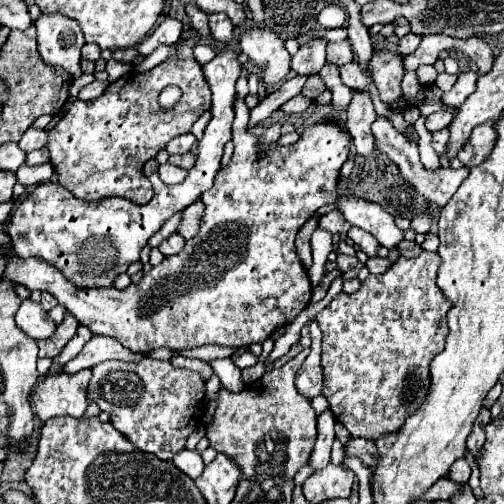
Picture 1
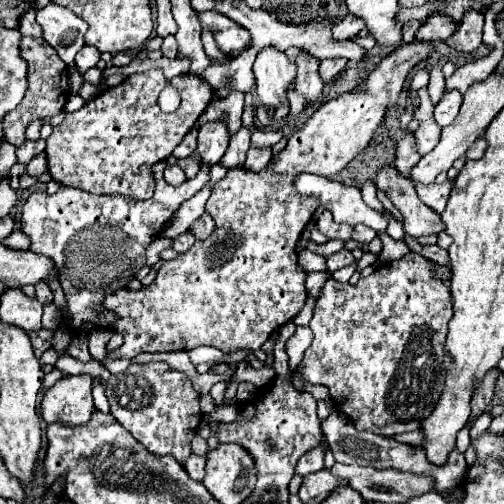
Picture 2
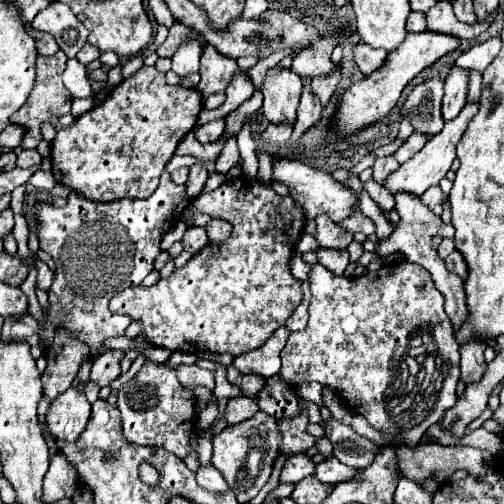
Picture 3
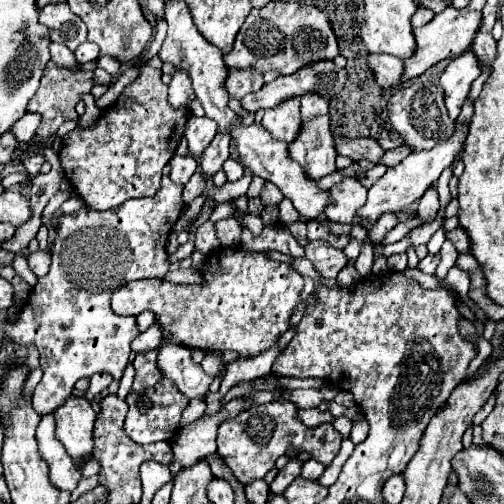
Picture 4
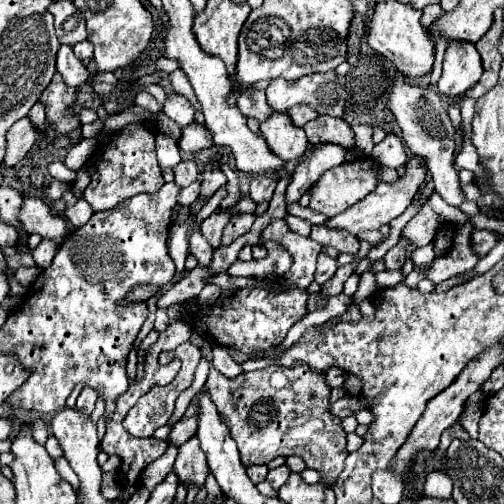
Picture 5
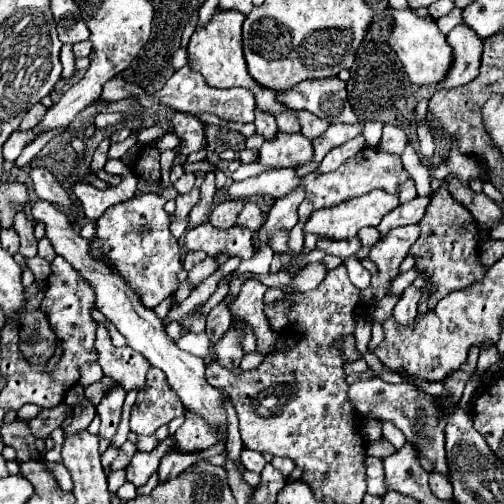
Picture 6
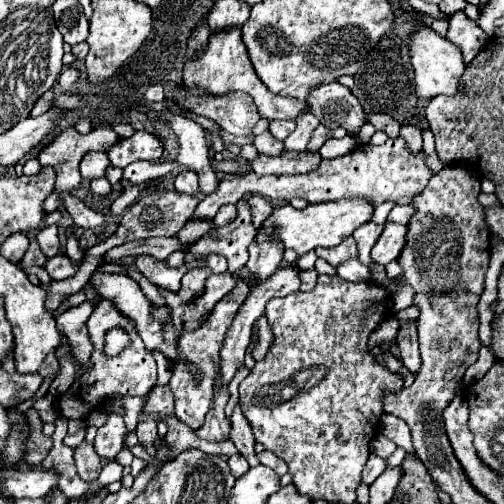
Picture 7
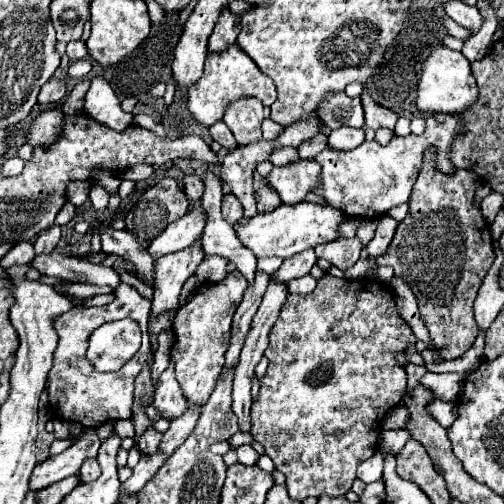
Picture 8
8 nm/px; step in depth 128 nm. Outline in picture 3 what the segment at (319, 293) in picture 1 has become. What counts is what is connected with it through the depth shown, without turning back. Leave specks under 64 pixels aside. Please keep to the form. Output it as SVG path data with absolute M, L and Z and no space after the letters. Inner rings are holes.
M294 252L292 258L290 258L290 270L292 270L292 276L298 278L298 280L308 280L308 272L310 272L310 266L302 260L302 254L300 252Z

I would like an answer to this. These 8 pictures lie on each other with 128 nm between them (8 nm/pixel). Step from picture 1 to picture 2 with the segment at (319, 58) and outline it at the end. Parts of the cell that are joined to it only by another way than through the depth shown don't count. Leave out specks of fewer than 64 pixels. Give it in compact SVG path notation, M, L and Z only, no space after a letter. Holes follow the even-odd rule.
M300 52L298 60L296 60L298 76L296 76L296 88L294 90L306 98L306 106L316 104L316 100L320 98L320 94L324 90L324 84L318 76L318 64L320 64L320 60L306 54L306 52Z

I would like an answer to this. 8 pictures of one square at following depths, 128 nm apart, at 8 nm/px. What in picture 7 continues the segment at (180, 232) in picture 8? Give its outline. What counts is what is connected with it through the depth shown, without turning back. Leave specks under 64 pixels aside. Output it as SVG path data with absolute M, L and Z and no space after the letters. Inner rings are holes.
M398 136L394 140L386 140L386 144L382 144L382 146L360 144L342 158L322 160L318 170L302 174L302 176L256 176L254 172L250 172L242 178L226 178L220 182L220 186L214 194L204 196L204 200L196 206L192 220L212 220L220 206L236 204L242 196L256 194L256 192L260 196L276 198L276 200L284 200L284 202L290 202L294 196L306 198L310 204L336 202L342 198L362 196L366 200L372 200L372 206L380 206L384 200L394 202L394 204L410 204L412 198L422 188L426 188L430 176L432 176L432 170L426 164L424 150L420 150L416 154L408 152L404 138Z

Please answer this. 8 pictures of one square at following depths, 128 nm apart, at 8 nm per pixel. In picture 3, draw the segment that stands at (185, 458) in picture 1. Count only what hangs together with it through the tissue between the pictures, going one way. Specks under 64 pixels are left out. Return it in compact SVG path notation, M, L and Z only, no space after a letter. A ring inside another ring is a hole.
M200 466L196 472L196 482L208 492L216 492L216 494L228 492L228 484L224 484L224 476L220 476L220 472L212 466L206 466L206 468Z

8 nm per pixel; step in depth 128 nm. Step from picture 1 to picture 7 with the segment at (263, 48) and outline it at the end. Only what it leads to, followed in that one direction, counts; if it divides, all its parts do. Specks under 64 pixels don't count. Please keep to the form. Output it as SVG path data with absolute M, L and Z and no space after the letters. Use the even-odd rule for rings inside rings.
M284 152L280 156L264 156L260 154L258 160L252 164L252 170L258 176L292 176L292 174L308 174L318 168L320 164L318 152Z

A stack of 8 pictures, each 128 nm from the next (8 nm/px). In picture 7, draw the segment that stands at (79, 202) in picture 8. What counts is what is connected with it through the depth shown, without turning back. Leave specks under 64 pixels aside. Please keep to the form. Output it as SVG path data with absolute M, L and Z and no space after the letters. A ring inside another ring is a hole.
M68 126L68 128L64 128L60 134L56 134L56 136L40 150L40 164L52 166L57 175L55 191L48 196L48 200L44 202L44 210L46 210L46 212L58 210L61 204L60 195L65 192L71 193L74 189L80 187L82 176L79 171L79 164L86 152L96 150L96 148L102 148L102 152L108 152L116 142L118 142L118 140L116 140L116 132L112 132L110 128L96 128L96 130L90 130L88 134L80 134L76 128Z

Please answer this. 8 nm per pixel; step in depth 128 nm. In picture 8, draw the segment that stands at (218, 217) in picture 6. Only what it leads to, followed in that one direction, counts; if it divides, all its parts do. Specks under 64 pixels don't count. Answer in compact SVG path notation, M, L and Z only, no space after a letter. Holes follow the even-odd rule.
M226 192L224 194L224 200L222 200L222 216L230 224L236 222L236 220L240 220L244 216L244 208L240 208L240 200L236 200L236 196L232 196L232 192Z

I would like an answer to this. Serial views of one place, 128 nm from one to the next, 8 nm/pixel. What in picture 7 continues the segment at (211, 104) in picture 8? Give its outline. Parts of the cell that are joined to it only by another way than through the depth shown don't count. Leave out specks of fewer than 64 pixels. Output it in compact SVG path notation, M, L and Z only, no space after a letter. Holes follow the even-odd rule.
M240 28L216 32L216 36L212 34L204 54L200 54L198 60L194 60L194 62L184 64L184 84L186 84L188 90L202 88L204 92L208 92L212 96L224 96L228 92L242 90L242 92L246 92L246 94L250 94L254 98L256 106L260 108L260 116L268 118L268 120L276 120L276 118L290 118L290 120L294 120L304 110L302 102L292 100L292 98L276 96L256 76L256 70L252 68L252 62L248 60L248 52L246 52L244 42L240 38Z

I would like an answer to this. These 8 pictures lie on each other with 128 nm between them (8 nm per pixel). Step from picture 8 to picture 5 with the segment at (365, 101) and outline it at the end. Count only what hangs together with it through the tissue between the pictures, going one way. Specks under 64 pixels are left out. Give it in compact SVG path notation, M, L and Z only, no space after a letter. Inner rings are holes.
M386 134L386 138L374 146L370 156L378 164L388 166L388 168L398 168L400 164L404 164L408 160L406 148L404 148L402 140L396 134Z

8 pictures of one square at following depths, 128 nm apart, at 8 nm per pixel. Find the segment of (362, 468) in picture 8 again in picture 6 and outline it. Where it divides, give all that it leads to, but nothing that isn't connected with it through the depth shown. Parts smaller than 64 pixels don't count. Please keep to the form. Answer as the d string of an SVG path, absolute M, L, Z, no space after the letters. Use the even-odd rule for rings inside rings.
M368 456L366 462L366 484L368 484L368 492L372 496L384 496L386 494L386 486L384 486L384 466L380 458Z

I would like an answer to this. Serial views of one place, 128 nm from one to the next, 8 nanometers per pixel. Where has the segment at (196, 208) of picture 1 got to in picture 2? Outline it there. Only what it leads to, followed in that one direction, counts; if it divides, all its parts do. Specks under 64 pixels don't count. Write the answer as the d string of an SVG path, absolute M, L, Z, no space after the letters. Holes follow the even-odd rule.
M204 214L190 230L194 232L194 236L198 238L198 240L206 240L212 232L214 232L214 220L212 220L212 216L208 216L208 214Z

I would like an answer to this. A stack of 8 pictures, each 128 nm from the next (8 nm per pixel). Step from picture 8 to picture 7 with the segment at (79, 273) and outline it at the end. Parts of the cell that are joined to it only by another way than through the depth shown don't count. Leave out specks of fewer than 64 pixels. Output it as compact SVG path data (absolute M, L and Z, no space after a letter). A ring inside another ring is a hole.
M32 240L30 242L30 248L26 250L26 254L24 254L24 260L22 260L22 266L24 268L28 268L28 266L40 266L40 268L44 268L44 264L48 262L48 258L40 252L40 248L38 248L38 244L36 244L36 240Z

